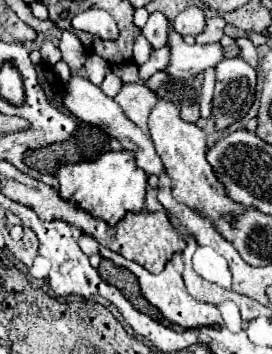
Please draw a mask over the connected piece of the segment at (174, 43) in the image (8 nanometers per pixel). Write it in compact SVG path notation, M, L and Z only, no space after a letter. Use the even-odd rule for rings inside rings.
M170 34L168 40L170 46L170 66L166 68L168 74L176 76L176 78L190 78L196 76L208 68L214 68L220 60L224 60L224 50L222 44L192 44L188 46L180 34Z

